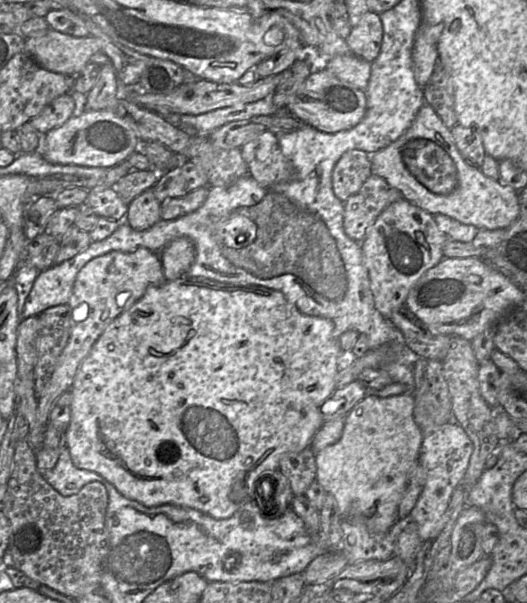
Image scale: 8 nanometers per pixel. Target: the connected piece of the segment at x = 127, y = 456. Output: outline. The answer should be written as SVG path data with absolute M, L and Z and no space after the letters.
M183 276L175 281L166 281L159 286L150 286L144 295L128 310L116 317L103 331L92 346L88 355L82 361L73 384L69 390L71 393L71 419L66 428L66 448L70 452L72 463L79 469L95 472L110 482L124 497L135 500L145 507L156 507L165 504L178 505L185 508L195 509L215 519L227 519L247 501L253 501L256 492L257 481L264 472L279 469L281 457L287 453L300 452L310 448L310 443L316 432L322 427L324 421L321 407L326 399L337 389L336 379L341 368L346 368L353 359L352 352L344 352L340 347L339 340L334 337L334 324L331 320L303 314L292 305L283 293L266 287L255 285L239 285L218 283L204 278L189 278Z

